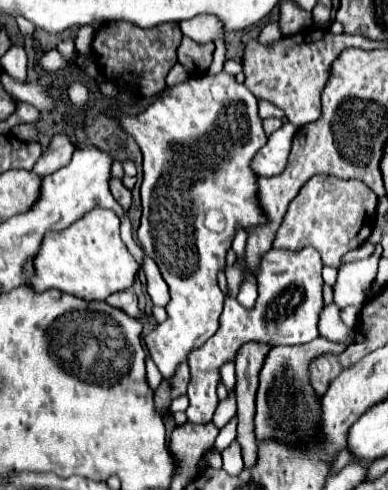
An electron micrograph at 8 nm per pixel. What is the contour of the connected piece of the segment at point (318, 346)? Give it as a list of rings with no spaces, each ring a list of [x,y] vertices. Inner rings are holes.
[[[317,338],[301,346],[281,346],[269,350],[265,366],[259,374],[257,390],[257,414],[255,414],[255,434],[259,442],[275,440],[285,446],[307,446],[315,444],[321,426],[321,396],[313,390],[309,382],[309,364],[323,354],[341,354],[347,348],[345,342],[331,342],[327,338]]]

